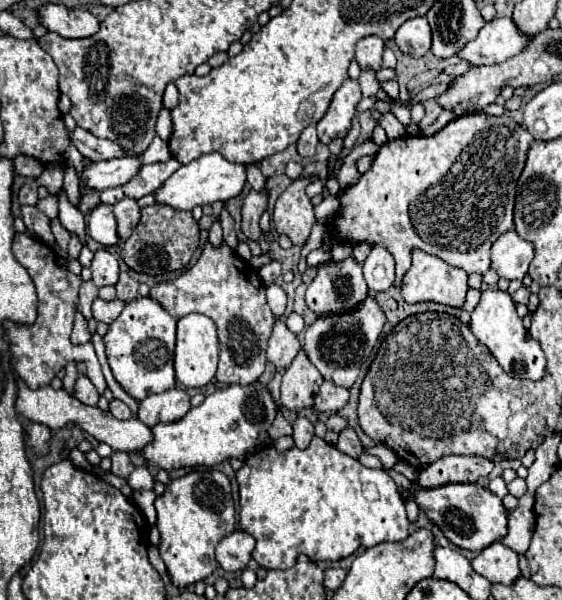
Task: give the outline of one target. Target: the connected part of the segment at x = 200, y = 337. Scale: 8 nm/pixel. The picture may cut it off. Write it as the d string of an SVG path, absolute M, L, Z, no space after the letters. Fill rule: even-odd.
M190 313L178 319L178 335L174 351L176 381L184 387L204 387L214 379L216 365L218 365L218 337L214 321L202 313Z

